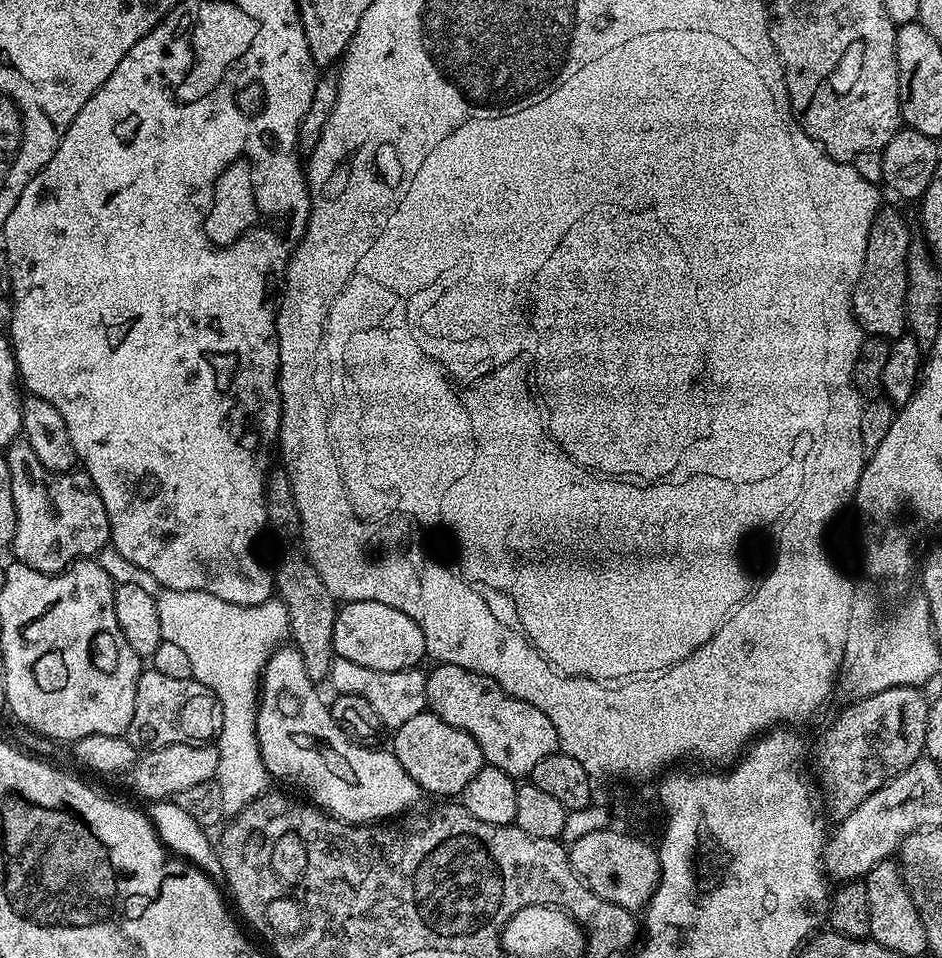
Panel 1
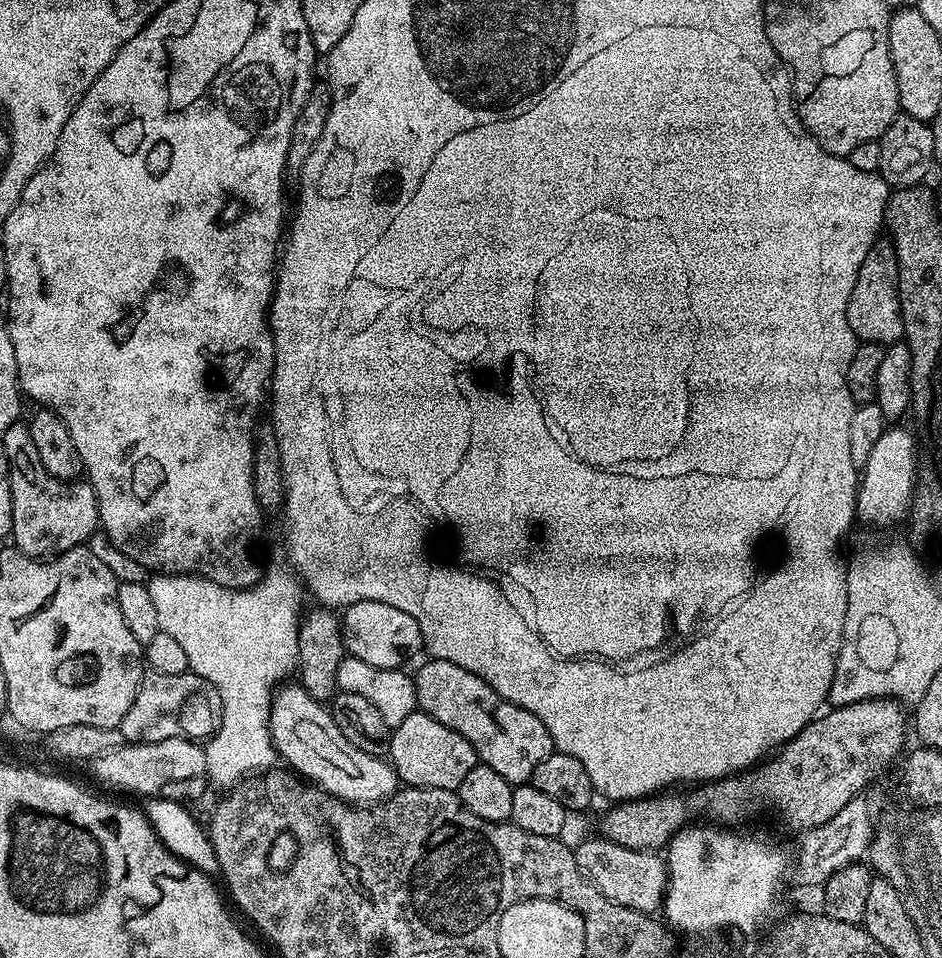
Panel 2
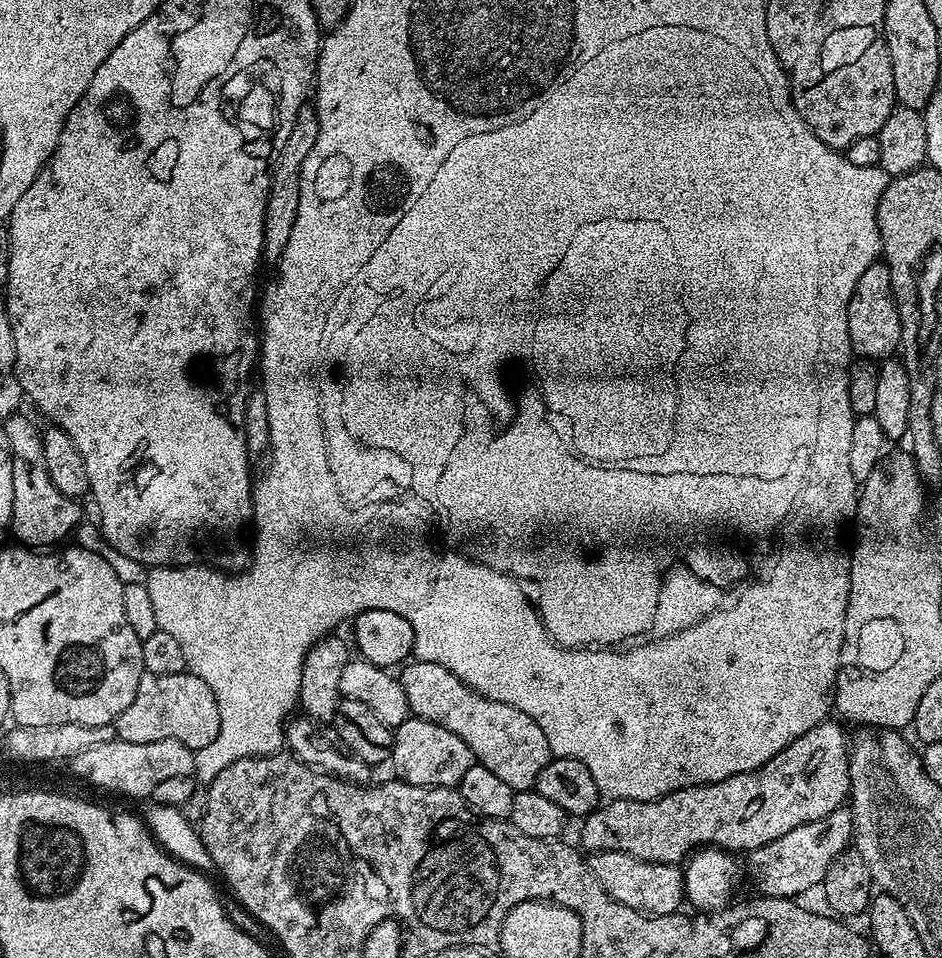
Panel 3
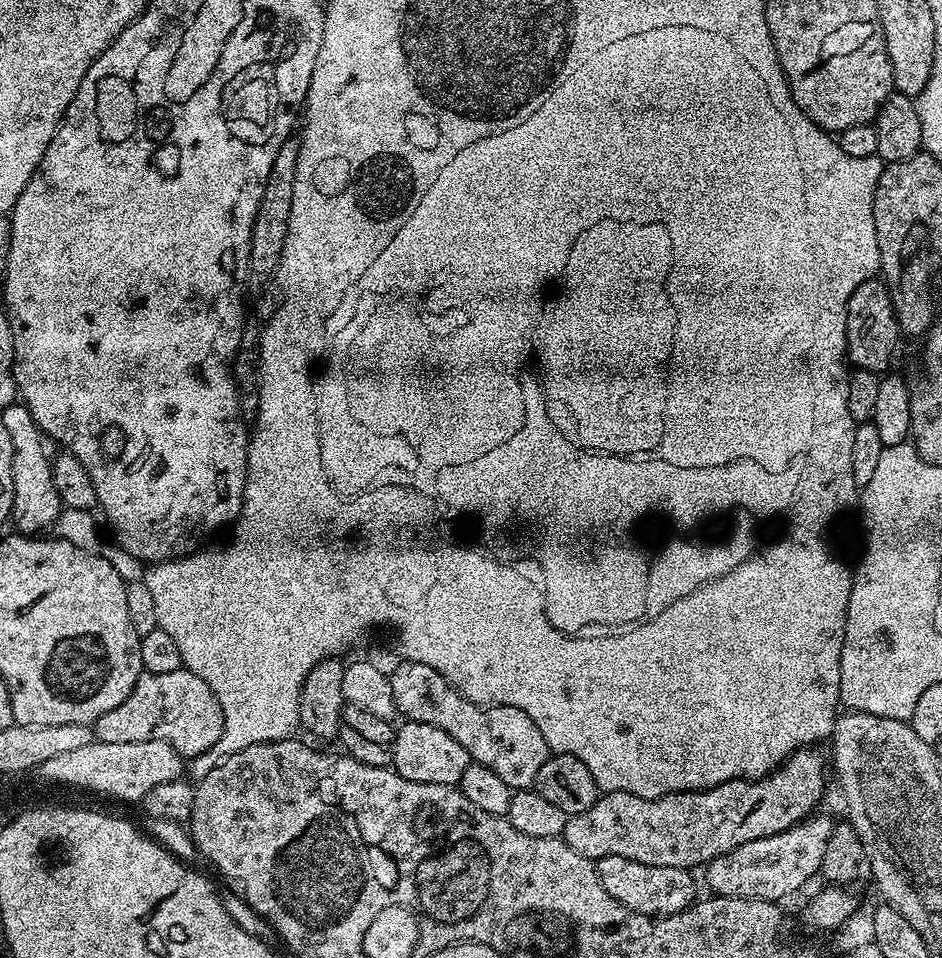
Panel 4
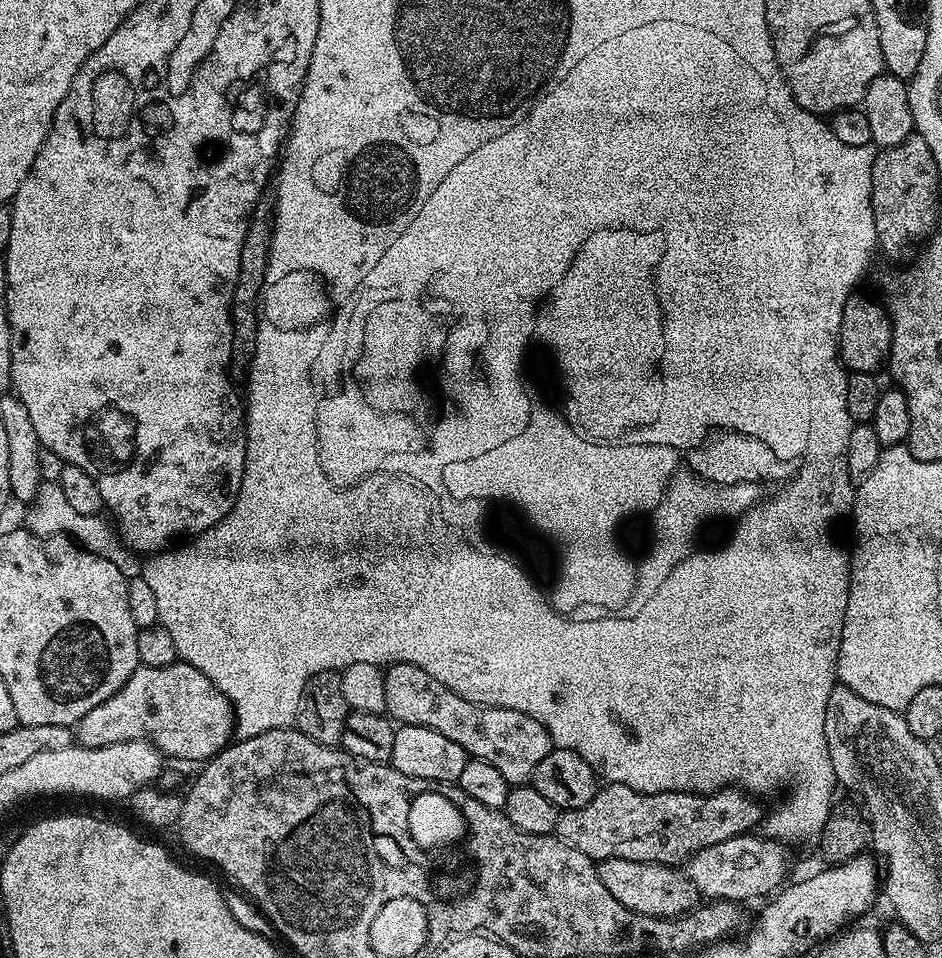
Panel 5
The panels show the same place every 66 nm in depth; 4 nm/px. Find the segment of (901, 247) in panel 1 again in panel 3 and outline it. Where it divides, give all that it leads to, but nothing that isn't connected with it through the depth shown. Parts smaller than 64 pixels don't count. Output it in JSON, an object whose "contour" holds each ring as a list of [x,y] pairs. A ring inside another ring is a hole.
{"contour":[[[877,262],[866,266],[862,278],[858,278],[858,286],[854,286],[854,294],[850,294],[848,303],[848,329],[852,350],[857,357],[883,362],[897,355],[902,331],[898,310],[892,300],[890,270],[885,263]]]}

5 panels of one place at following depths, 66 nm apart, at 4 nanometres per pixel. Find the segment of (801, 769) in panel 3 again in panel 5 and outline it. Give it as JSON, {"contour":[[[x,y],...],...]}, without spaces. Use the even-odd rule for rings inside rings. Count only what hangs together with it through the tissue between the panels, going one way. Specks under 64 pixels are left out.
{"contour":[[[605,783],[595,794],[594,798],[590,798],[590,802],[586,802],[586,806],[578,806],[577,808],[565,808],[557,815],[556,831],[554,835],[562,842],[566,842],[566,846],[574,846],[574,850],[582,850],[582,854],[586,854],[593,862],[599,862],[606,858],[630,858],[634,862],[650,862],[651,864],[667,864],[669,866],[683,865],[698,850],[706,850],[706,846],[714,846],[718,842],[726,842],[728,838],[735,836],[743,836],[751,833],[752,828],[761,823],[765,819],[765,809],[760,809],[760,804],[755,795],[749,794],[735,786],[731,788],[721,788],[720,791],[711,794],[697,794],[694,792],[659,792],[658,794],[642,794],[638,790],[630,790],[630,786],[622,786],[621,784]]]}

